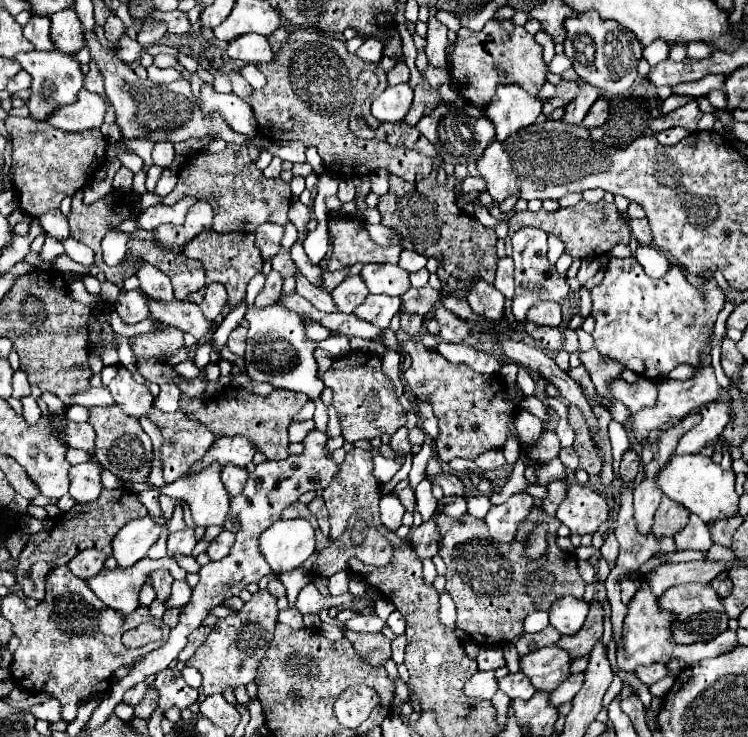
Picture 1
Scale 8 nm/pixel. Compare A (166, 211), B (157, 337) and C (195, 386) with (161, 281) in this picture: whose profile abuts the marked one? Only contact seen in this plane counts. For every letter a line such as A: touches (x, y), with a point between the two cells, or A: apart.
A: apart
B: apart
C: apart

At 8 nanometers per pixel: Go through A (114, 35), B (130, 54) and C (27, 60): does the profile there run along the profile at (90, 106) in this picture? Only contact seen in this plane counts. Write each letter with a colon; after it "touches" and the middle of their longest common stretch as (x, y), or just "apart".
A: apart
B: apart
C: touches (65, 104)

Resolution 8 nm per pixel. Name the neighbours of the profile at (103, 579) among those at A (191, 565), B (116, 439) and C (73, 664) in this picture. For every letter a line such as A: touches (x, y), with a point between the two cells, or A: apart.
A: touches (179, 565)
B: apart
C: touches (104, 602)

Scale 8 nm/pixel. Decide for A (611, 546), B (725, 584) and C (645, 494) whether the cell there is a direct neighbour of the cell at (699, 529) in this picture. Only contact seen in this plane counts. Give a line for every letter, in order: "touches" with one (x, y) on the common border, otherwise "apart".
A: apart
B: apart
C: apart

